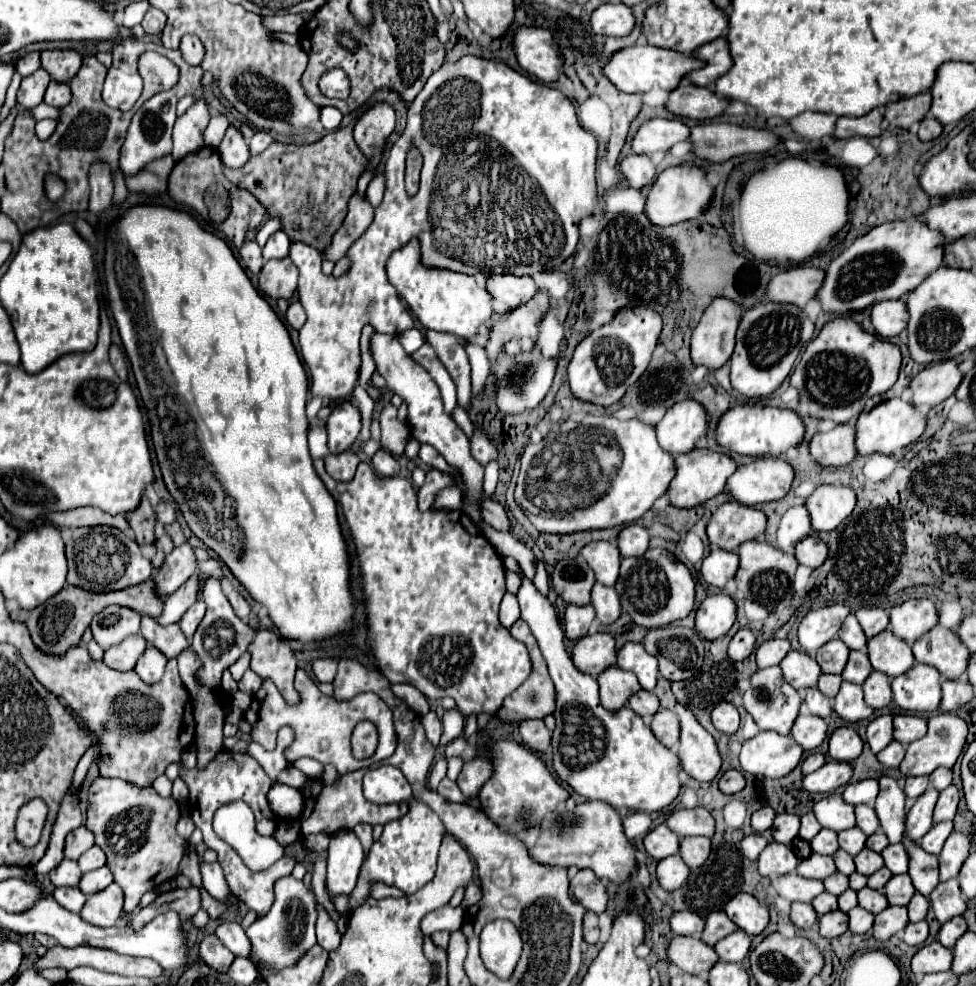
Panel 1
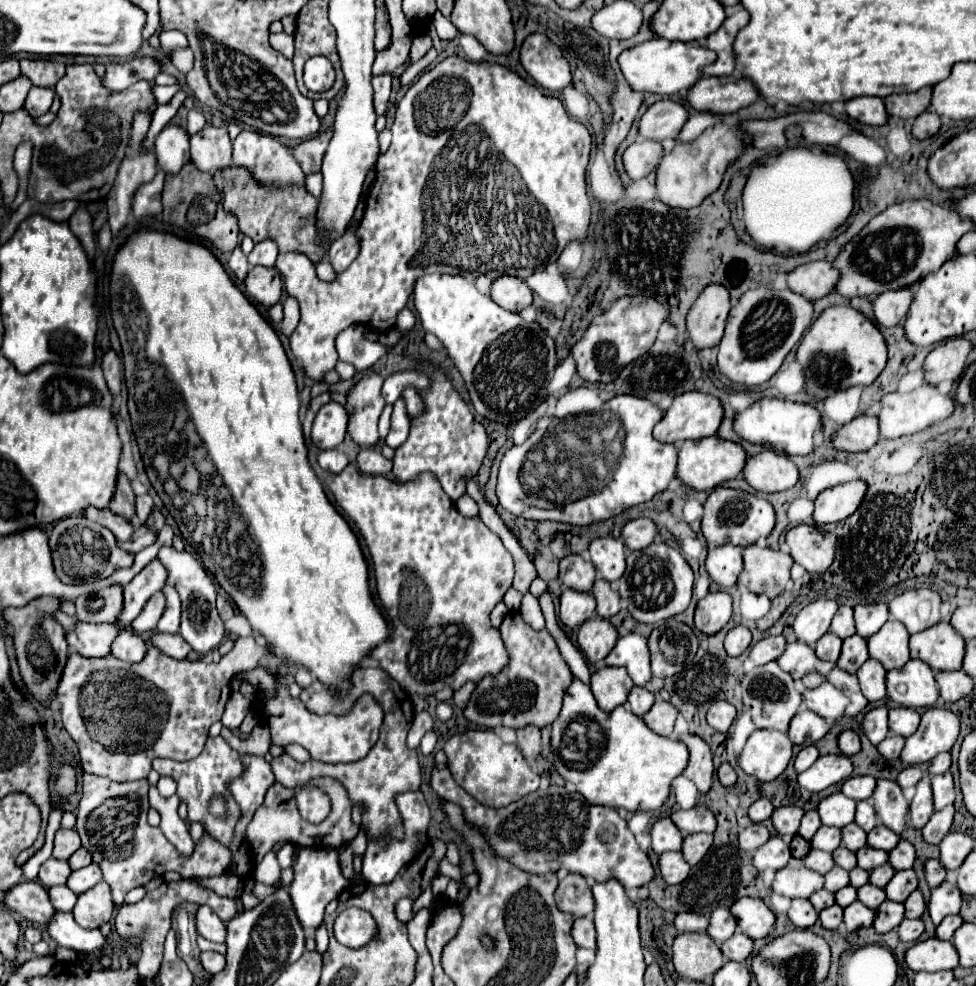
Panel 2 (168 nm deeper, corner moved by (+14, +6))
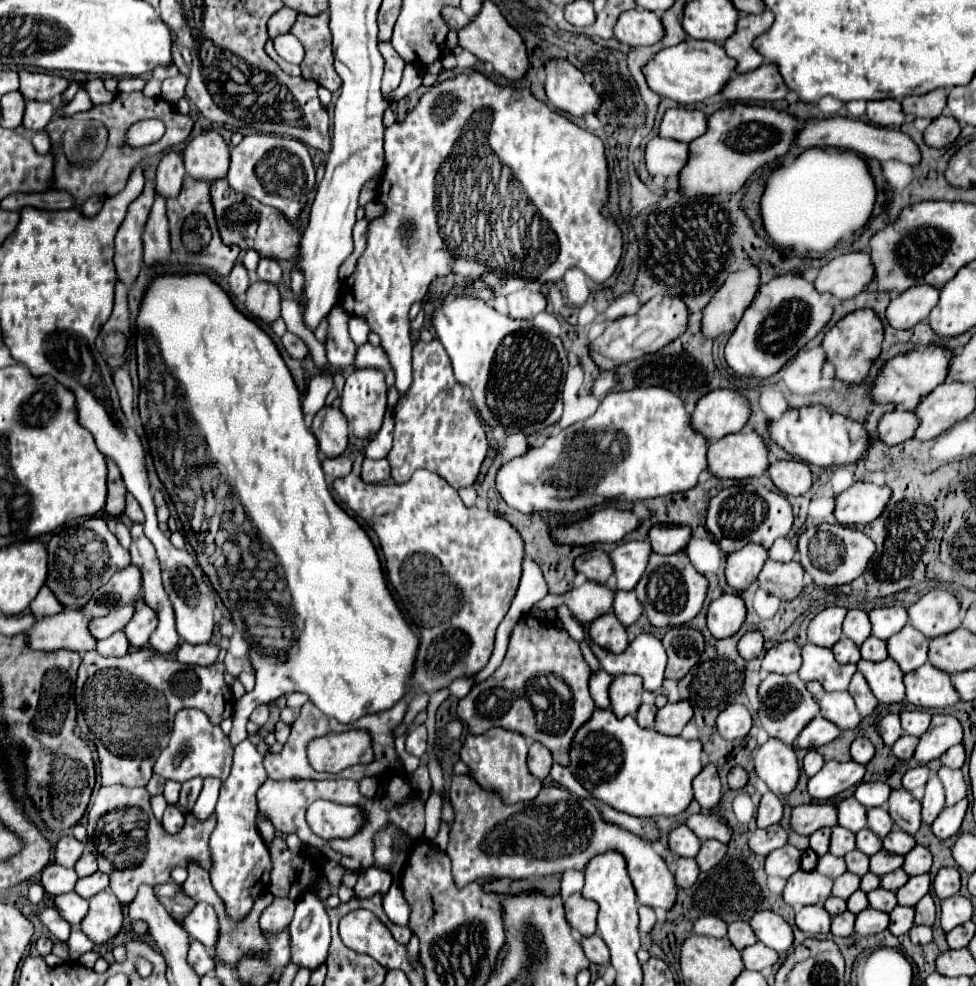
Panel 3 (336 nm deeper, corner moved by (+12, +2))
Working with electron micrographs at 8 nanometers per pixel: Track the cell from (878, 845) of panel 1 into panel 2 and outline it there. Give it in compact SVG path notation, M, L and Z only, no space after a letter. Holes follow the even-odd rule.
M882 824L878 828L874 828L872 832L868 832L868 846L872 846L872 848L880 848L880 850L890 852L892 848L896 848L898 842L900 842L900 836Z

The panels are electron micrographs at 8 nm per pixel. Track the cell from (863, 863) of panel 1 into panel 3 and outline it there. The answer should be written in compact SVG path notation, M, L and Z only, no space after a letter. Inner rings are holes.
M880 850L874 856L870 856L870 872L876 874L876 876L884 876L884 874L900 868L902 866L902 860L904 860L904 856L898 856L898 854Z

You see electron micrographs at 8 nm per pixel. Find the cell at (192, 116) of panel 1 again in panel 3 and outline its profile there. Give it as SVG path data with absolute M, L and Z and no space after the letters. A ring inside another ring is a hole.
M174 150L166 152L158 164L156 192L162 196L176 196L182 188L182 178L184 178L182 156Z

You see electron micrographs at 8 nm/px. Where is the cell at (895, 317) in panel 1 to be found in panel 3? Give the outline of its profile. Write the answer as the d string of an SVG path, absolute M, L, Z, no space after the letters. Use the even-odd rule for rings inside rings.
M914 286L890 300L886 308L886 320L892 328L906 330L928 318L930 308L938 302L938 290L934 286Z

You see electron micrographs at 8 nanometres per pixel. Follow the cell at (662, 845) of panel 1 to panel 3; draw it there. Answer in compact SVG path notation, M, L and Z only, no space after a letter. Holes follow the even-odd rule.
M684 824L668 834L668 848L678 856L690 856L690 858L696 856L700 844L702 842L696 838L696 834Z

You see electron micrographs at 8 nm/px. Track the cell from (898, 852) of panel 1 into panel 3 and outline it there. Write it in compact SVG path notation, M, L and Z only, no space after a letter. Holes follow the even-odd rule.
M914 846L906 856L904 856L904 864L902 870L908 876L918 876L918 874L926 874L932 866L932 854L924 848L924 846Z

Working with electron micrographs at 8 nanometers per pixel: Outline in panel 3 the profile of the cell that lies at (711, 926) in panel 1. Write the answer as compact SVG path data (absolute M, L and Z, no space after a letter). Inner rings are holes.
M742 920L728 924L728 938L730 938L730 942L738 950L742 950L744 946L750 946L750 944L756 942L756 936L754 936L750 924L748 922L742 922Z

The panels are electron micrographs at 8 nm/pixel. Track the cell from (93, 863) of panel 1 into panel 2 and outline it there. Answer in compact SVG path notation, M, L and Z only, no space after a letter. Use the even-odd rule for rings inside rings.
M78 848L78 850L70 856L70 860L68 860L68 864L70 864L72 870L84 868L84 866L88 866L90 862L92 862L92 856L90 856L90 852L88 852L86 848Z

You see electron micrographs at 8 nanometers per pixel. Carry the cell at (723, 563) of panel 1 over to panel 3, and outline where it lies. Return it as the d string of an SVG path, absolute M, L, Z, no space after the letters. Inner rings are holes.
M746 544L744 548L728 554L724 570L728 586L732 586L738 592L746 590L756 580L766 558L766 548L758 548L758 544Z

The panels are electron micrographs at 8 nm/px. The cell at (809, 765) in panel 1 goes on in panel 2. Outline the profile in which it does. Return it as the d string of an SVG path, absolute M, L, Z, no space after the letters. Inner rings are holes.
M804 746L800 752L798 752L798 756L796 756L796 760L794 760L794 768L796 768L796 772L800 774L800 772L804 772L806 768L810 768L816 760L818 760L818 750L814 748L814 746Z

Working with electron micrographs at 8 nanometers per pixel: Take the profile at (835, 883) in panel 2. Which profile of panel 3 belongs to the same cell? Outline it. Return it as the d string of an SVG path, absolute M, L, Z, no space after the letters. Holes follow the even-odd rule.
M844 872L838 878L834 878L834 886L832 886L832 894L838 898L848 898L850 894L854 894L860 888L860 878L856 874Z

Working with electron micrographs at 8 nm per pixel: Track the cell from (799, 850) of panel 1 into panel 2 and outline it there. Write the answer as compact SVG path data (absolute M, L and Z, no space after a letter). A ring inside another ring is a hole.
M796 836L796 838L792 840L790 848L792 848L792 856L794 856L794 858L804 858L804 856L810 852L810 842L804 840L802 836Z

